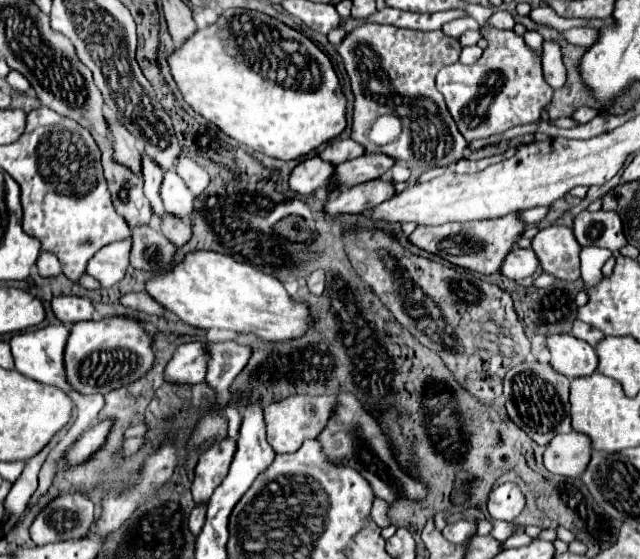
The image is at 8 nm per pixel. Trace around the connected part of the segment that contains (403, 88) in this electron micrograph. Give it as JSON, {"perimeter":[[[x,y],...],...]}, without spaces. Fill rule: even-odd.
{"perimeter":[[[364,24],[348,32],[336,50],[344,60],[356,98],[352,138],[360,142],[366,152],[382,152],[394,160],[404,160],[412,174],[422,174],[434,166],[448,166],[464,154],[466,140],[458,132],[434,84],[440,68],[458,62],[462,50],[458,40],[452,40],[442,30],[422,32],[390,24]],[[384,114],[400,118],[402,134],[384,146],[370,144],[366,132],[372,122]]]}

